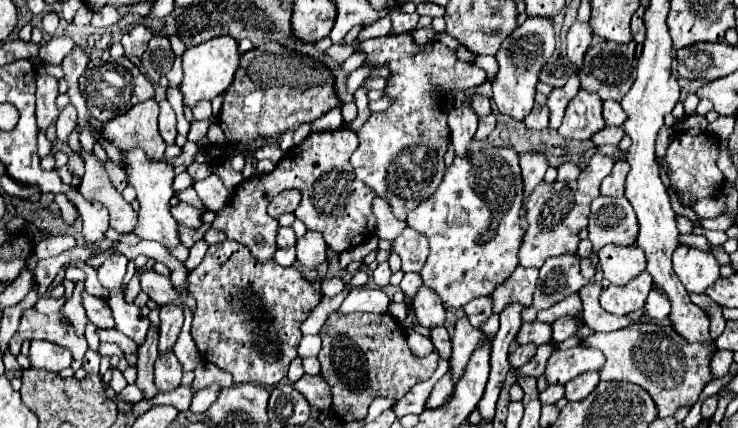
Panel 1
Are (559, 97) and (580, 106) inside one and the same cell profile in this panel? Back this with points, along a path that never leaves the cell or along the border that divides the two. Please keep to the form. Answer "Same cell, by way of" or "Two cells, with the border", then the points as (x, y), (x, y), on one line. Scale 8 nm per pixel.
Two cells, with the border (558, 131), (568, 104), (578, 94), (581, 87)

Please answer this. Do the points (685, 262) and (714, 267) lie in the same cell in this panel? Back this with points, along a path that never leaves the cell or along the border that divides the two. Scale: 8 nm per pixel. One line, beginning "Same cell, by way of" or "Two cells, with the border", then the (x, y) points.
Same cell, by way of (705, 262)

